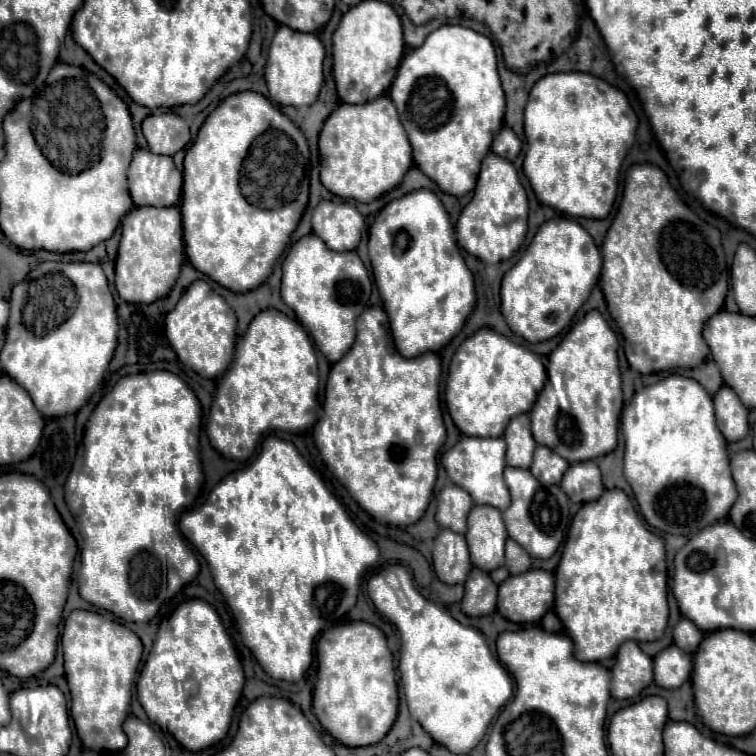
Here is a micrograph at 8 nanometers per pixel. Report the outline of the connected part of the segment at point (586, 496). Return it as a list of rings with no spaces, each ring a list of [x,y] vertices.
[[[582,461],[570,465],[562,477],[560,487],[570,497],[572,503],[596,501],[604,493],[602,475],[596,461]]]

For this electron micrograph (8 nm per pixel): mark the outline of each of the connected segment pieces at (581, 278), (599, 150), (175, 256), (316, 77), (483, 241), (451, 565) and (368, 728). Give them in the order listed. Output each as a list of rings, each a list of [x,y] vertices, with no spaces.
[[[570,219],[540,225],[522,259],[502,279],[502,315],[510,329],[530,343],[552,339],[568,327],[600,279],[602,257],[592,237]]]
[[[552,73],[530,91],[524,109],[528,153],[524,173],[536,197],[572,217],[606,219],[612,211],[622,159],[634,143],[636,113],[626,95],[588,73]]]
[[[178,206],[170,207],[134,207],[122,221],[122,239],[116,259],[116,291],[128,303],[154,303],[170,293],[174,287],[180,267],[184,261],[184,243],[182,243],[182,220]]]
[[[284,25],[278,27],[270,45],[270,55],[264,71],[270,99],[280,105],[294,105],[294,107],[312,105],[318,99],[320,87],[324,83],[324,75],[322,75],[324,55],[326,55],[324,45],[314,33],[294,31]]]
[[[488,153],[482,161],[482,171],[474,197],[462,209],[462,215],[456,225],[458,245],[470,255],[490,265],[510,259],[524,243],[528,231],[528,210],[528,197],[514,165],[496,153]]]
[[[442,529],[434,539],[434,571],[442,583],[456,585],[466,581],[472,563],[468,555],[468,545],[464,535],[452,533],[450,529]]]
[[[350,621],[326,629],[316,643],[318,681],[314,685],[314,713],[320,725],[342,745],[366,747],[380,743],[398,711],[394,659],[384,633],[366,621]]]

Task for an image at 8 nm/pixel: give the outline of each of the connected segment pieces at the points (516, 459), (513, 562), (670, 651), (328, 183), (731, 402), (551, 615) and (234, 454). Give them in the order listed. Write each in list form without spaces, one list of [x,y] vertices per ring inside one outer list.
[[[518,415],[508,423],[508,429],[504,433],[504,441],[508,445],[506,451],[506,463],[512,467],[528,469],[532,463],[532,455],[536,449],[536,441],[530,433],[530,417]]]
[[[508,539],[506,541],[506,569],[516,575],[516,573],[524,573],[530,569],[530,555],[516,545],[516,541]]]
[[[676,645],[666,647],[654,657],[654,681],[660,687],[676,689],[690,679],[690,673],[692,657],[682,649],[676,649]]]
[[[382,95],[376,101],[362,103],[362,105],[348,105],[342,103],[338,109],[332,111],[332,115],[326,119],[322,131],[320,131],[320,179],[322,185],[344,199],[356,199],[360,203],[370,203],[378,199],[380,195],[388,193],[396,185],[402,183],[402,177],[412,167],[412,147],[408,145],[408,137],[404,133],[404,127],[400,125],[396,105],[392,105],[392,99]]]
[[[726,385],[714,395],[714,409],[716,409],[716,423],[726,441],[740,441],[748,433],[748,409],[742,401],[728,389]]]
[[[548,611],[542,619],[542,627],[548,631],[548,633],[562,633],[562,621],[556,617],[554,611]]]
[[[274,309],[260,311],[252,319],[250,327],[240,337],[240,341],[236,343],[236,357],[216,389],[216,395],[210,407],[208,425],[206,425],[210,445],[232,459],[246,461],[254,455],[254,449],[264,431],[272,429],[272,431],[284,431],[284,433],[302,433],[310,429],[316,423],[314,408],[317,405],[318,386],[316,353],[302,325],[280,311],[274,311]]]

